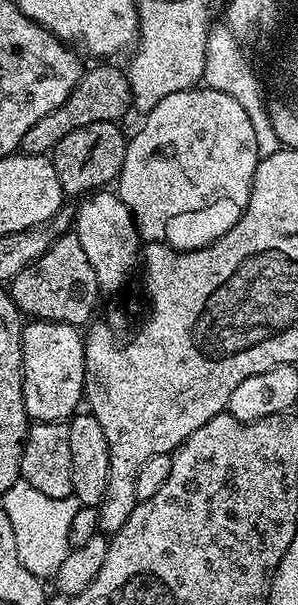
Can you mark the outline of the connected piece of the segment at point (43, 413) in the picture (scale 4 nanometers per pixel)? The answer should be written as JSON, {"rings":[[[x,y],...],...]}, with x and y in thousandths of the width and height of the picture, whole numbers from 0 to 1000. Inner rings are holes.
{"rings":[[[114,527],[70,542],[70,635],[84,679],[111,699],[198,698],[235,691],[275,671],[285,651],[285,564],[275,549],[232,534]]]}

